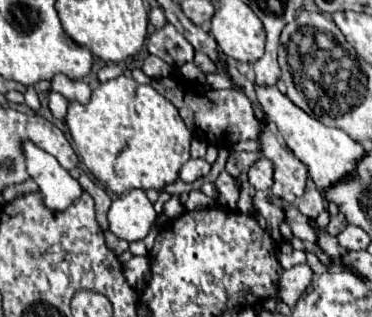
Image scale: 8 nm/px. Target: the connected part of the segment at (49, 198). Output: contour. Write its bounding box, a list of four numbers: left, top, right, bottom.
[23,143,83,211]

